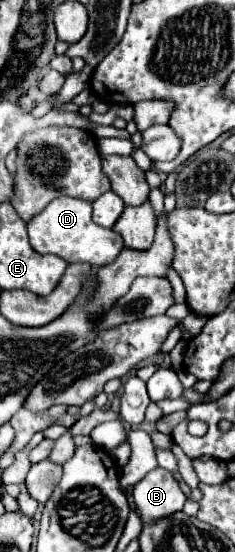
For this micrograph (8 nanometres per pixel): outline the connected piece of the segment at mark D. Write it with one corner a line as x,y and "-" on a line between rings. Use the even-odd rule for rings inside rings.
62,195
54,201
50,201
50,205
42,213
38,213
34,221
28,223
28,235
30,235
32,249
42,255
46,255
46,253
58,255
66,263
86,261
86,263
92,263
94,267
112,263
124,247
122,237
116,235
112,229
98,227
92,221
90,211
92,211
92,203
84,201
84,199
74,199
74,197

